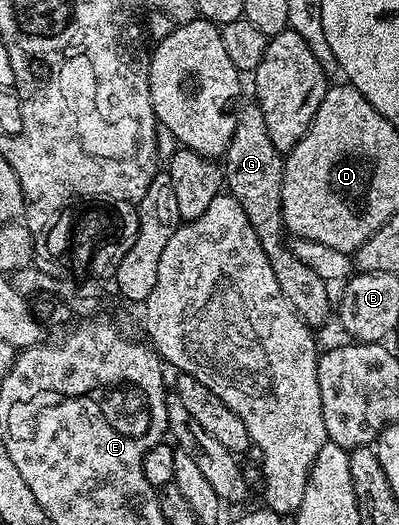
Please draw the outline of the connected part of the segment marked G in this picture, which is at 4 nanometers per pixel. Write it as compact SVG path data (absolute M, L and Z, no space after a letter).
M256 102L240 105L235 134L223 157L223 171L228 195L234 196L239 202L239 206L243 206L243 214L247 214L251 226L257 232L259 246L263 246L263 254L267 254L267 262L271 262L271 270L275 270L275 278L279 281L279 290L283 290L283 298L287 298L287 302L291 302L291 306L299 314L299 318L303 318L307 327L320 330L328 322L329 312L331 316L331 304L329 308L330 285L319 274L315 274L310 266L295 258L290 241L287 238L285 241L285 236L287 237L285 219L283 218L285 156L277 149L275 142L271 142L267 132L267 122L263 120L263 110Z

